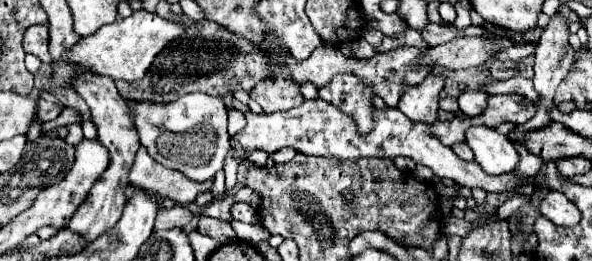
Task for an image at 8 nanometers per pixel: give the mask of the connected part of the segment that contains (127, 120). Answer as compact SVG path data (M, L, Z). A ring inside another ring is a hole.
M79 71L77 79L73 79L73 89L85 99L85 103L91 107L91 121L97 125L97 139L109 149L111 153L111 163L107 167L107 171L101 175L101 179L93 185L93 189L89 191L89 201L85 201L75 215L69 221L69 229L77 235L81 235L87 243L95 241L97 237L101 237L105 231L109 231L121 217L123 207L125 207L125 197L123 197L123 189L129 183L129 169L133 165L135 153L139 149L139 139L137 139L137 131L133 127L131 115L127 111L125 99L119 95L115 81L109 77L101 77L101 75L93 75L91 71Z

